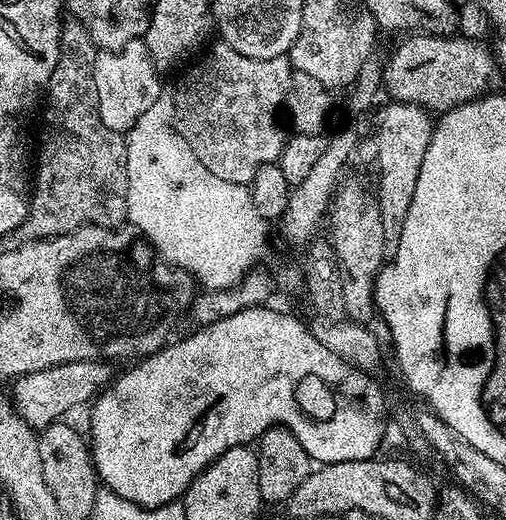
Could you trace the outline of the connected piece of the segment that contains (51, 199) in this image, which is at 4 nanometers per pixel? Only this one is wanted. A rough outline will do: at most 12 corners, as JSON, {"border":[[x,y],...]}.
{"border":[[59,25],[23,241],[128,222],[93,37]]}

